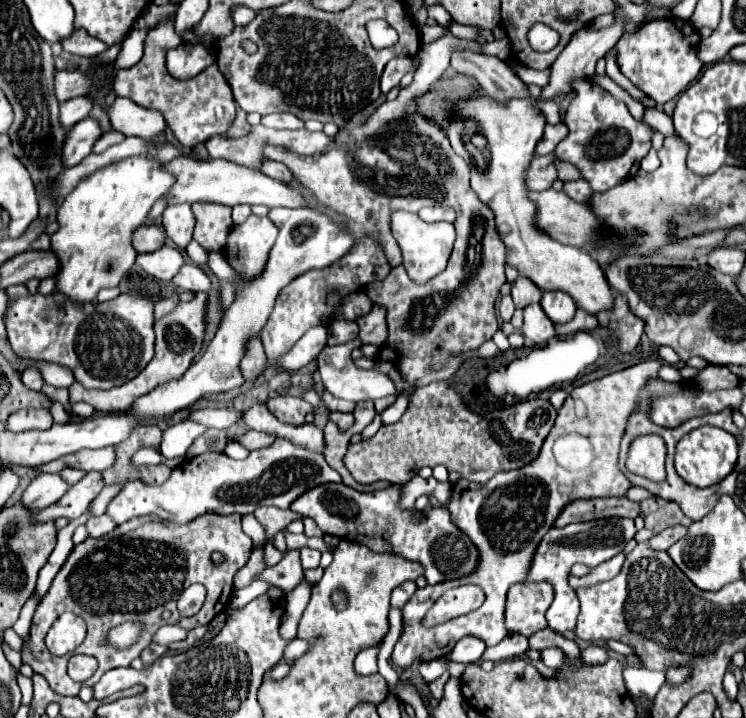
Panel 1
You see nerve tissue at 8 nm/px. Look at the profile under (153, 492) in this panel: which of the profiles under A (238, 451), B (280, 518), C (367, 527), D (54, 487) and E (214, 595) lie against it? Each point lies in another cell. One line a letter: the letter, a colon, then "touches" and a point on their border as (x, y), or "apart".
A: touches (235, 458)
B: touches (270, 506)
C: touches (312, 487)
D: apart
E: touches (192, 519)

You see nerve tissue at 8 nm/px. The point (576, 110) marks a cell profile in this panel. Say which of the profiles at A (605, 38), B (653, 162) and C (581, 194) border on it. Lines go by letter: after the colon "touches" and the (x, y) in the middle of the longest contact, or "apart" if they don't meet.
A: touches (582, 78)
B: touches (643, 157)
C: touches (587, 183)

